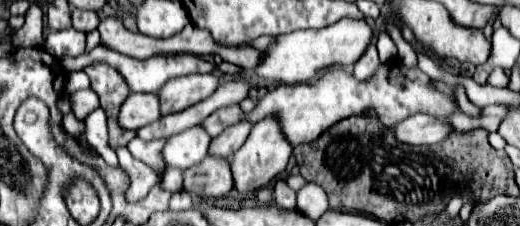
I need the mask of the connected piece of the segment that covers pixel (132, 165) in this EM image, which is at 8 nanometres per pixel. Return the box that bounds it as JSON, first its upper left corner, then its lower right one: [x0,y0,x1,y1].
[117,148,157,202]

